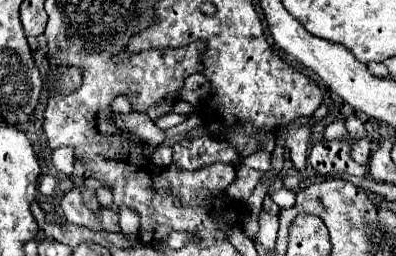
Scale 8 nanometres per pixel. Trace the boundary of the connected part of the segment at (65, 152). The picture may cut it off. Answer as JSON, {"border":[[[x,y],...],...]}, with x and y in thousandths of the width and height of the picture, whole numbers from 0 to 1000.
{"border":[[[152,574],[131,598],[131,629],[141,645],[141,660],[162,684],[182,676],[182,629],[187,629],[187,582],[182,574]]]}

